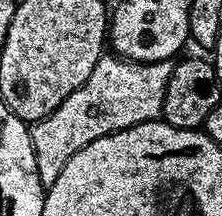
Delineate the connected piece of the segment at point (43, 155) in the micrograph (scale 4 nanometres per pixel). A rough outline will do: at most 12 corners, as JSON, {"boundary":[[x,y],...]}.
{"boundary":[[102,56],[29,126],[42,186],[76,151],[159,120],[173,60]]}

